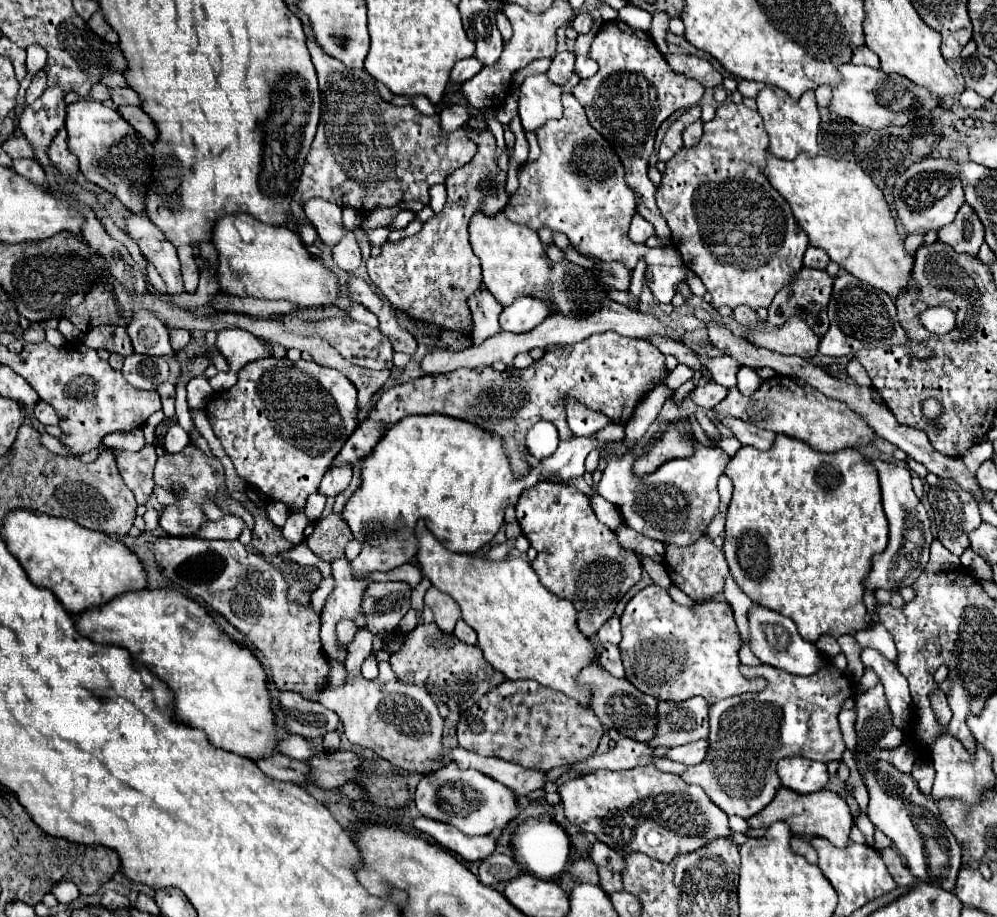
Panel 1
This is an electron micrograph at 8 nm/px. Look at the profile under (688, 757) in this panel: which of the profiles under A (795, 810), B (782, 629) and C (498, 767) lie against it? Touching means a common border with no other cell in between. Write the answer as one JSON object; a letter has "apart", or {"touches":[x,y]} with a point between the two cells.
{"A":"apart","B":"apart","C":"apart"}

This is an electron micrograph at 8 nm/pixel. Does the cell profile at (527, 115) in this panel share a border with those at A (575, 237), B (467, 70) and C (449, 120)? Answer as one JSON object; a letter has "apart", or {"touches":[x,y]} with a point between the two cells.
{"A":{"touches":[554,119]},"B":"apart","C":"apart"}

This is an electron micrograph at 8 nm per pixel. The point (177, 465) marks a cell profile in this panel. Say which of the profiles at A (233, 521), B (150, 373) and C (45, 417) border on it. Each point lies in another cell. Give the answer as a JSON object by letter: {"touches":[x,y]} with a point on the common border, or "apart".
{"A":{"touches":[202,527]},"B":"apart","C":"apart"}

